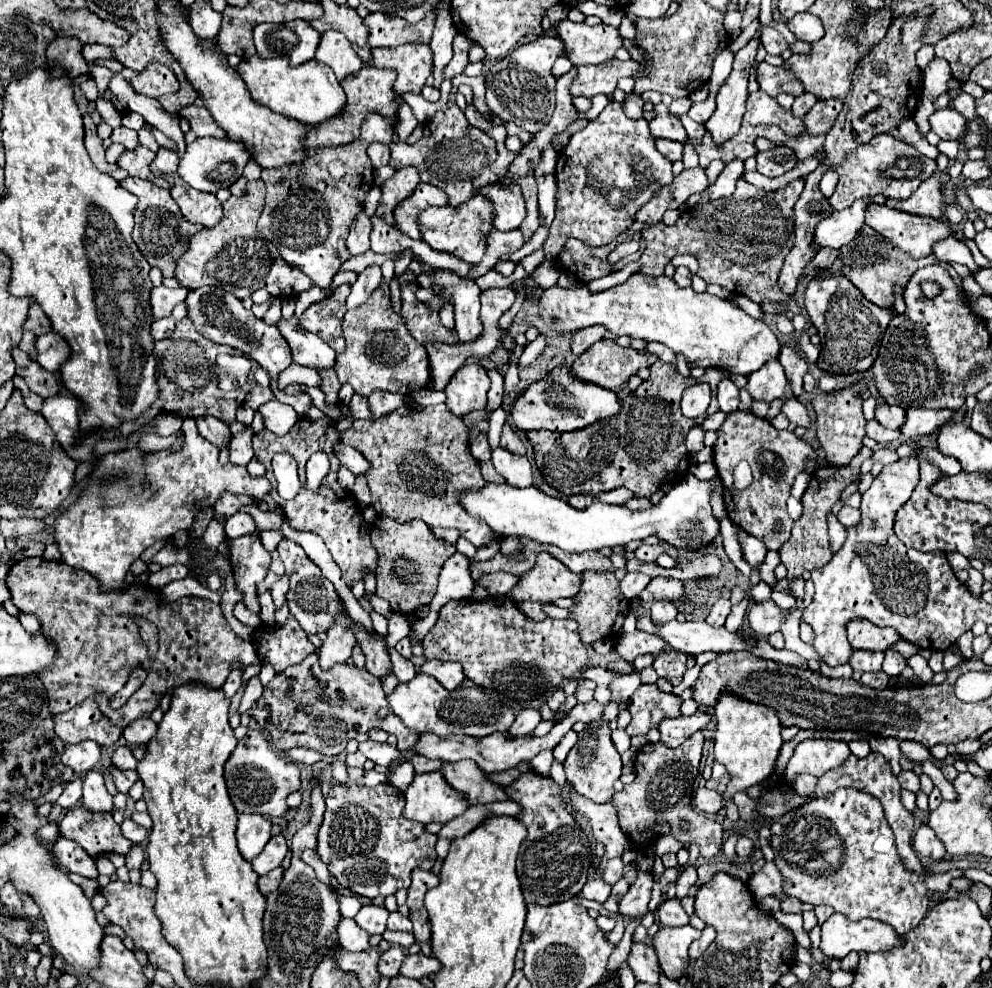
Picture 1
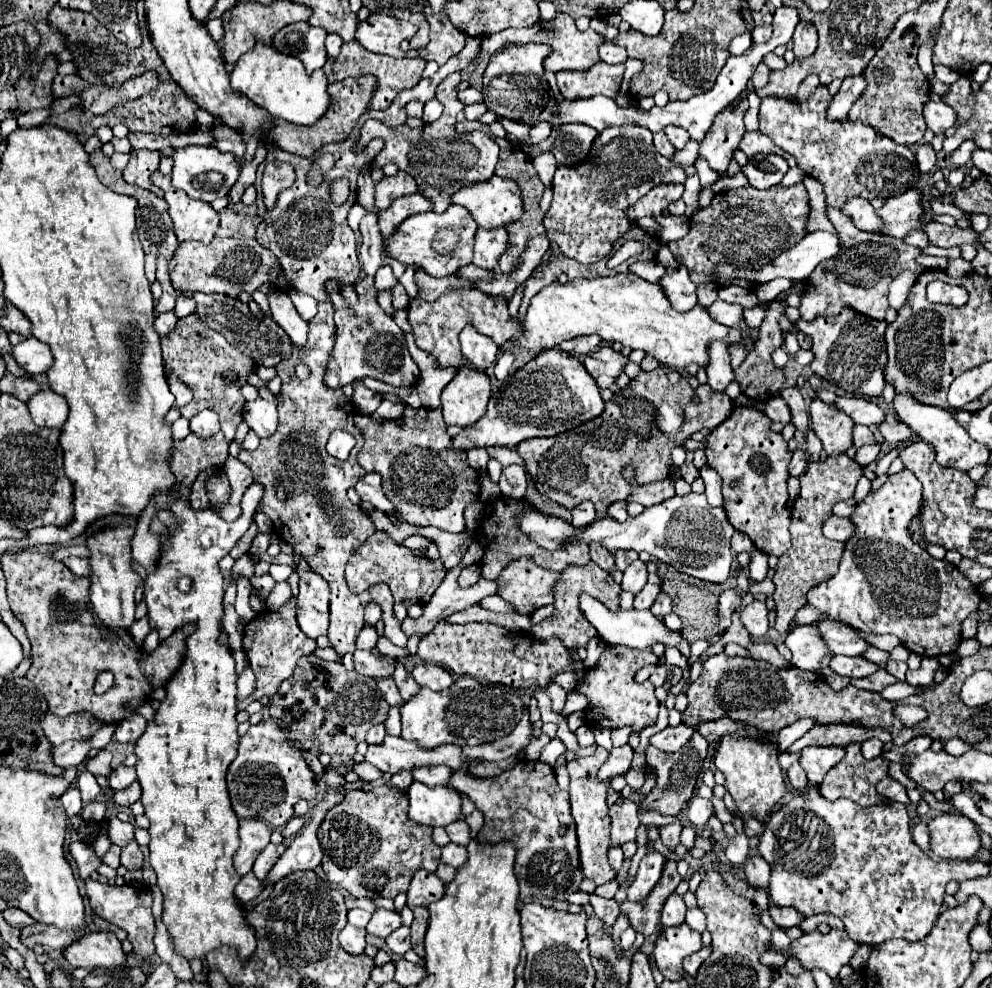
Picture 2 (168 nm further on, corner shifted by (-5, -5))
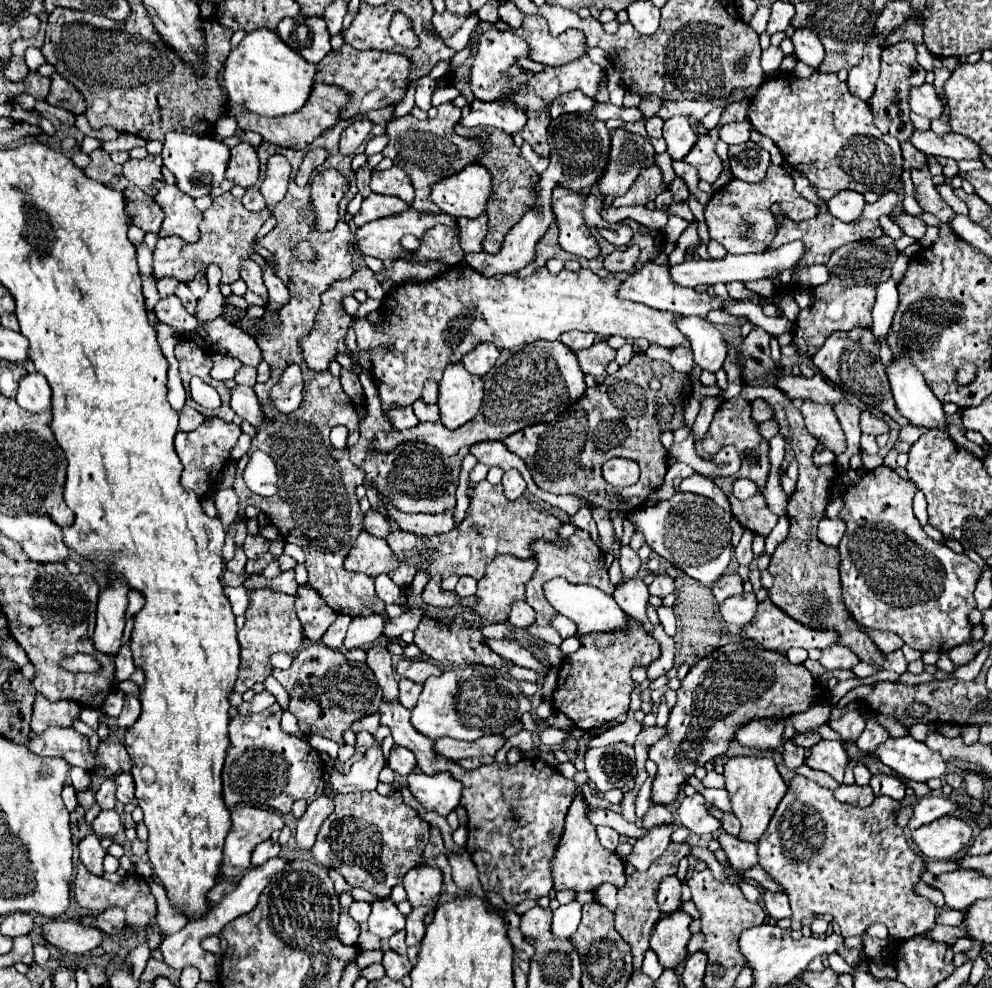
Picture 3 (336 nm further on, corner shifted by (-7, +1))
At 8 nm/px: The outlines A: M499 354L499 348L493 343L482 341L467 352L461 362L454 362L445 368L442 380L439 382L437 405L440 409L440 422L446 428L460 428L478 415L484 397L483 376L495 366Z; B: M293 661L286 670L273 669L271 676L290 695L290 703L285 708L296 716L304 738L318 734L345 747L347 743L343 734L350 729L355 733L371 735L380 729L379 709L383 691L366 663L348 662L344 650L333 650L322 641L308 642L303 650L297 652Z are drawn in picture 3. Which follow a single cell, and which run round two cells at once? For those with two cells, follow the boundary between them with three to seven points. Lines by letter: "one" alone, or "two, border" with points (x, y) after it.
A: two, border (460, 363), (471, 373), (482, 377)
B: two, border (378, 713), (369, 713), (360, 717), (351, 728)

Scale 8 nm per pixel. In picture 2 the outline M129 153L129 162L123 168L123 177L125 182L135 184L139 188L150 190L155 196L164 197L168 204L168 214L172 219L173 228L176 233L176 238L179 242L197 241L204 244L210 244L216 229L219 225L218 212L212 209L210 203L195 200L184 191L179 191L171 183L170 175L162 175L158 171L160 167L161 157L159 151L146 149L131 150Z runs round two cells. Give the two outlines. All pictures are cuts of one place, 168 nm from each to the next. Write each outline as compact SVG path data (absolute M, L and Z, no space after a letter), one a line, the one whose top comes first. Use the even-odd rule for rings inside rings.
M132 149L131 151L129 162L123 168L125 182L150 190L155 196L163 197L164 191L154 186L151 181L152 173L158 171L160 167L161 157L159 151L146 149Z
M156 171L152 173L151 181L164 191L163 197L168 204L168 214L178 241L210 244L219 225L218 212L212 209L210 203L192 199L184 191L176 189L170 175Z

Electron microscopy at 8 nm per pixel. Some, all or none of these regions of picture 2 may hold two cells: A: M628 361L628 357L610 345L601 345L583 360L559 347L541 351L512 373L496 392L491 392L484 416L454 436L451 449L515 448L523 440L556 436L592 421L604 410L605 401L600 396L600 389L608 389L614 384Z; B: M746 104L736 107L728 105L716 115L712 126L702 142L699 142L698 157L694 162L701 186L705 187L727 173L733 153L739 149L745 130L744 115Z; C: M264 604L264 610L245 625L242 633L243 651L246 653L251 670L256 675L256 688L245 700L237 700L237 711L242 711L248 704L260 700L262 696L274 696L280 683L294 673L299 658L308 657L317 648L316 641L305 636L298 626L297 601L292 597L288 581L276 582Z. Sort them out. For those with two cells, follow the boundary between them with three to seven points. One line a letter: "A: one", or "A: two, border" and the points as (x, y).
A: two, border (582, 360), (584, 369), (599, 389)
B: two, border (698, 157), (700, 156), (719, 175)
C: two, border (291, 597), (278, 608), (264, 608)

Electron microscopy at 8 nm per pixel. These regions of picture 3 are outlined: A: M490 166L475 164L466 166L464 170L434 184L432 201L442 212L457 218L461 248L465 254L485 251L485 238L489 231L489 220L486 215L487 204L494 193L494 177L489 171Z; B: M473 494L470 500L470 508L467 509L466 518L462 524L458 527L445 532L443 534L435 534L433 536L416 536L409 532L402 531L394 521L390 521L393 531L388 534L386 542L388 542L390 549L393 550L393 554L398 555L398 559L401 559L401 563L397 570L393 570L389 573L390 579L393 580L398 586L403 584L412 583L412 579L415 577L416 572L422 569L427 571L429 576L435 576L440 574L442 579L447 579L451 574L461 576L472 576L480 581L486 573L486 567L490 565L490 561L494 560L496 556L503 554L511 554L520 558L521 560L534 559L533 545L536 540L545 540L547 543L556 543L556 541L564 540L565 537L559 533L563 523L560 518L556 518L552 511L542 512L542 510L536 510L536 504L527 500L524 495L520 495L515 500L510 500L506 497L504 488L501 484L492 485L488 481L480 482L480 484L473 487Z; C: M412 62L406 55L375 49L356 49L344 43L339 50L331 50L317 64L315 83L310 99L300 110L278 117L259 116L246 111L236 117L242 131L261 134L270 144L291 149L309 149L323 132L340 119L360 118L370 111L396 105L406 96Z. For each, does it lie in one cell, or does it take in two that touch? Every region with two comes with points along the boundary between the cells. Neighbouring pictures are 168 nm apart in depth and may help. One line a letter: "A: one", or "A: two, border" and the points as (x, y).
A: two, border (485, 215), (480, 214), (473, 218), (464, 216), (457, 218)
B: one
C: two, border (315, 83), (334, 83), (349, 94), (349, 99), (339, 111), (341, 118)

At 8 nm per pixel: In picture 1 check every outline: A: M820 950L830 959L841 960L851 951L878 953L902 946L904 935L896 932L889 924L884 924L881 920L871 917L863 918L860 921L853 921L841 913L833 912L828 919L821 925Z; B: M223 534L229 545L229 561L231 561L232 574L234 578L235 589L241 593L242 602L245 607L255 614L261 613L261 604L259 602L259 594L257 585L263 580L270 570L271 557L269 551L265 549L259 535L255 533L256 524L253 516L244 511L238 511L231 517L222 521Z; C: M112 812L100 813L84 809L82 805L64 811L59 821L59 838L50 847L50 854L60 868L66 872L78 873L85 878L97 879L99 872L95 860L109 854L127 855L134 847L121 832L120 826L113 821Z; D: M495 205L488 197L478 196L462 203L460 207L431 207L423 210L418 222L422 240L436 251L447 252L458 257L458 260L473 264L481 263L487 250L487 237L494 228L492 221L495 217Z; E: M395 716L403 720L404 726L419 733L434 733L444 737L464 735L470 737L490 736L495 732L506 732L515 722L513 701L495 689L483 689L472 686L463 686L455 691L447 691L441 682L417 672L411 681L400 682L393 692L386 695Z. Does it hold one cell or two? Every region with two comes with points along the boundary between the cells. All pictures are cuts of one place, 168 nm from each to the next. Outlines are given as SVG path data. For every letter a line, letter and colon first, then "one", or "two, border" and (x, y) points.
A: one
B: two, border (254, 533), (236, 535), (227, 539)
C: two, border (60, 836), (74, 840), (94, 860)
D: one
E: one

